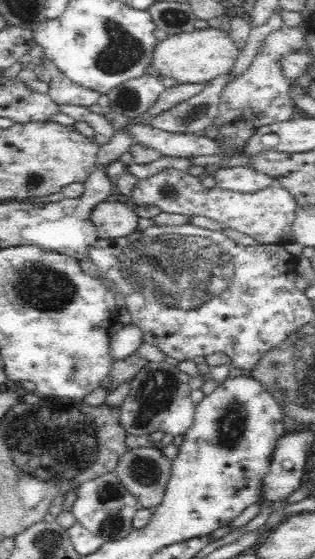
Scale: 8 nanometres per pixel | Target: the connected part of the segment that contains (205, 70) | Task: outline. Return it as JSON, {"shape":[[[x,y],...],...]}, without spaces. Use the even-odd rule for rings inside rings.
{"shape":[[[215,27],[195,29],[193,32],[168,35],[165,40],[157,41],[153,46],[151,65],[158,70],[161,78],[171,77],[178,84],[199,84],[210,82],[221,75],[227,75],[236,64],[237,47],[227,31]]]}

